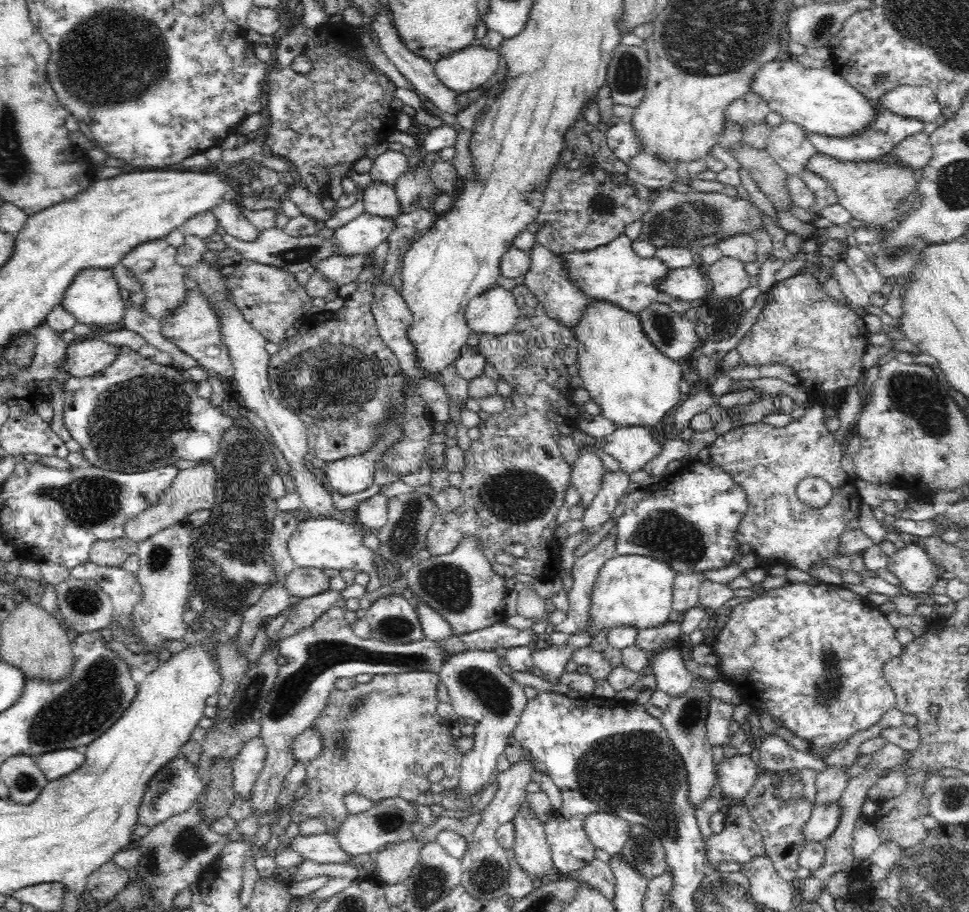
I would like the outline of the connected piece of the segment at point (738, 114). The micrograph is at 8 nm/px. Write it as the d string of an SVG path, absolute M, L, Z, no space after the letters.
M750 91L733 100L724 109L724 125L738 124L743 131L744 128L758 126L758 124L765 122L766 116L770 111L768 103L756 93Z

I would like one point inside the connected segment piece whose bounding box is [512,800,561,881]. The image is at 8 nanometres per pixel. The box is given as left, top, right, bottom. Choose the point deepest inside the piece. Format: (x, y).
(531, 850)

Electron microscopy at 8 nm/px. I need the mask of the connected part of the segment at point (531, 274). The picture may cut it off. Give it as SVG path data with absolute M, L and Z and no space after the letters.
M535 242L532 250L528 250L528 255L532 259L532 264L530 264L530 268L525 274L526 288L536 297L536 301L544 307L544 312L550 318L572 329L572 340L574 341L574 326L580 322L580 318L582 318L582 314L584 314L584 310L586 310L591 300L569 280L565 262L558 253L552 252L545 246Z

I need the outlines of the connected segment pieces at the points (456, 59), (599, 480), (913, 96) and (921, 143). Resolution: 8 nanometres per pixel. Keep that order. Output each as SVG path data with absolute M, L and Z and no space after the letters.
M467 47L434 63L436 77L454 93L468 93L487 83L502 65L499 50Z
M580 449L575 460L571 481L582 498L580 506L586 510L598 495L603 483L604 464L594 449Z
M898 86L877 99L882 108L898 116L917 118L924 124L934 122L942 112L940 103L930 87Z
M922 131L908 136L893 153L902 164L919 172L932 159L933 147L930 135Z

